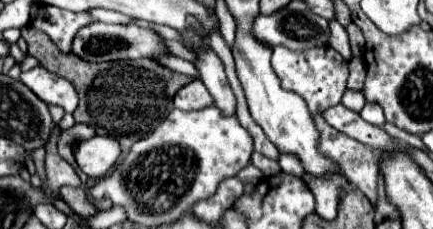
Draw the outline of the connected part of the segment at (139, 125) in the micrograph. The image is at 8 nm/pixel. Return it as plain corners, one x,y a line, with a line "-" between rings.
37,33
37,39
29,39
29,53
37,57
49,71
69,79
79,95
79,105
73,111
77,123
89,123
97,135
111,135
121,143
121,157
127,155
131,145
149,135
165,117
173,111
175,93
193,81
193,77
175,73
155,59
127,59
107,63
87,63
73,53
59,53
47,35

